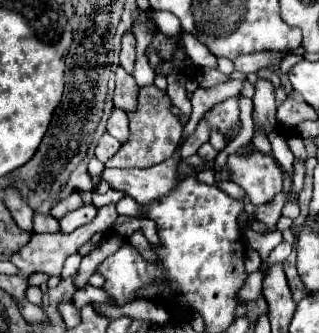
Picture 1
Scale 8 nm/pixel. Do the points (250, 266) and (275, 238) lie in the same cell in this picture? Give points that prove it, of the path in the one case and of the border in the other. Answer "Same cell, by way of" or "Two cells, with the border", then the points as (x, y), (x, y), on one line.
Two cells, with the border (248, 249), (254, 249), (259, 252), (259, 255), (261, 255), (262, 263), (259, 270)

